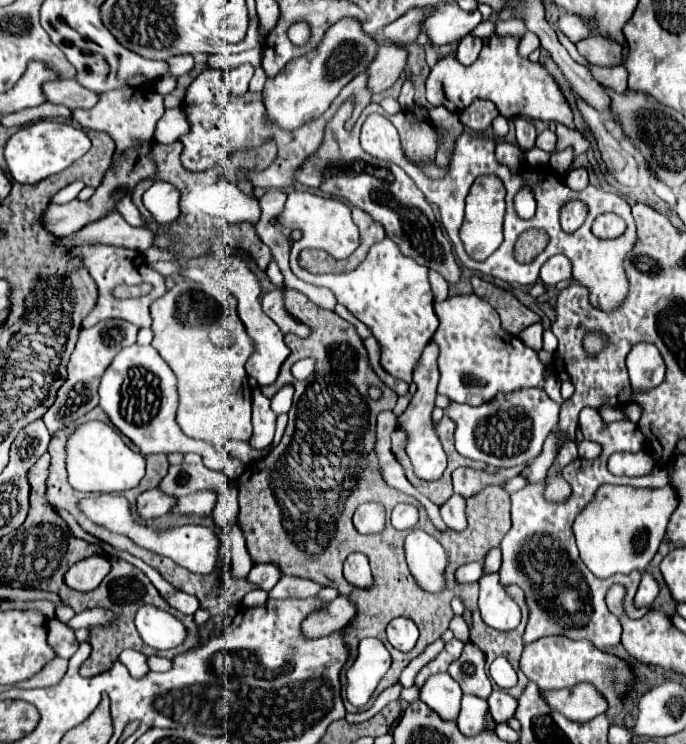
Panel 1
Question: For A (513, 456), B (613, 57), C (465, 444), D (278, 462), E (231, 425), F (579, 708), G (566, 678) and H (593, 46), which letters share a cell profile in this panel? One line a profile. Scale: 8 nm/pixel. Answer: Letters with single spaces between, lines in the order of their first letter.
A C
B H
D
E
F
G

